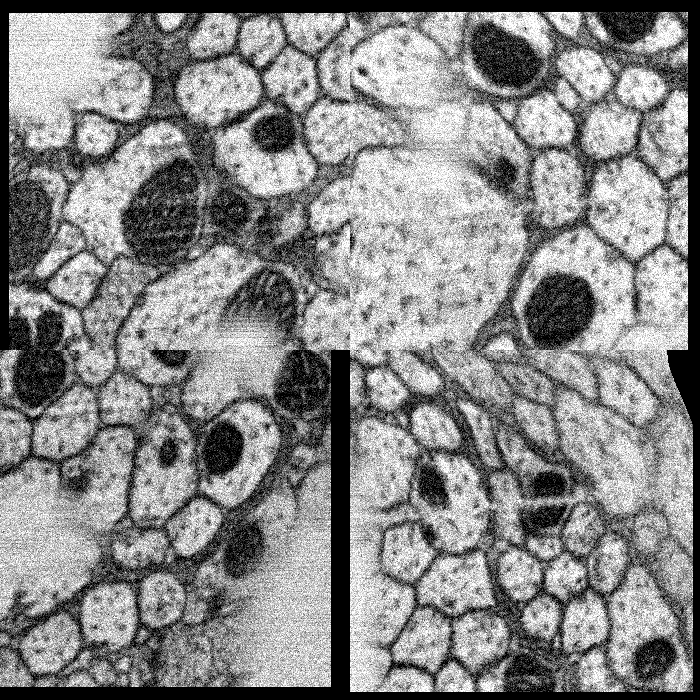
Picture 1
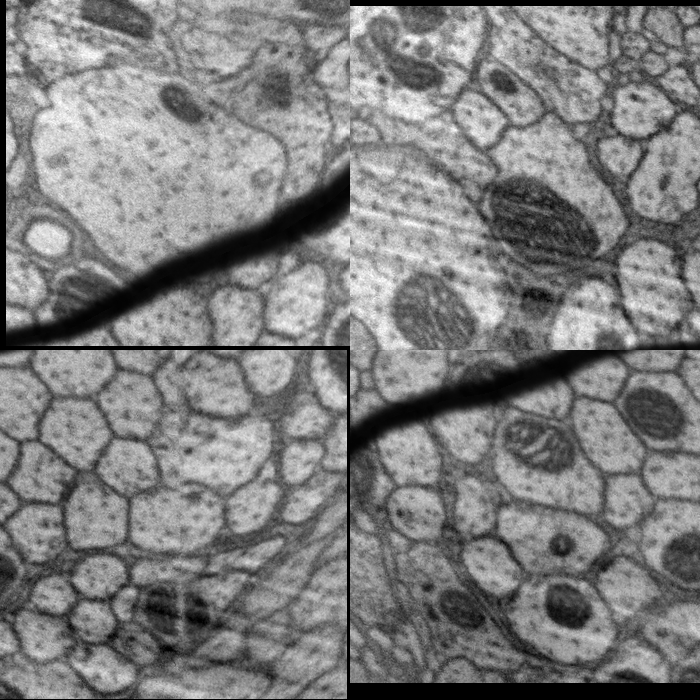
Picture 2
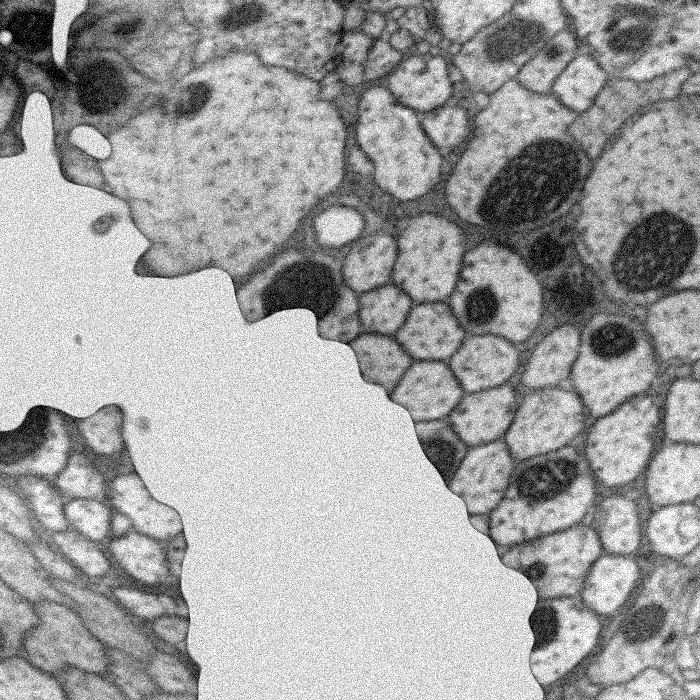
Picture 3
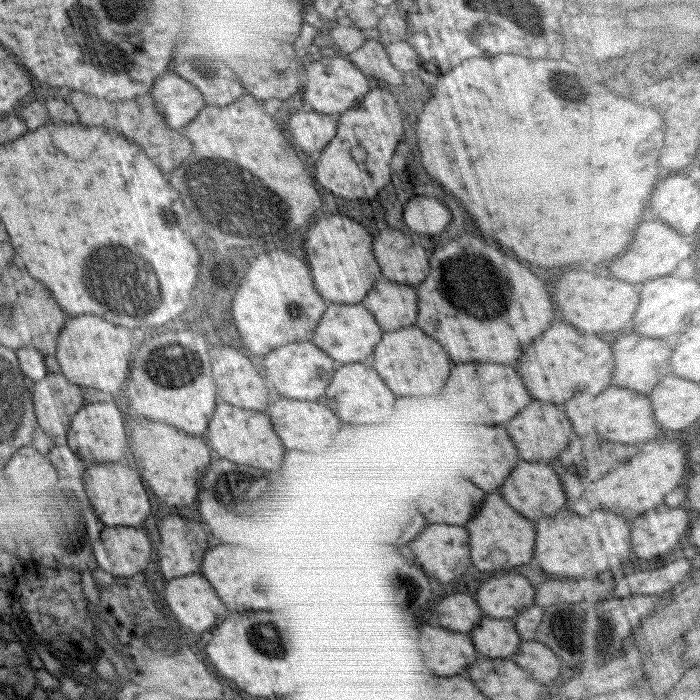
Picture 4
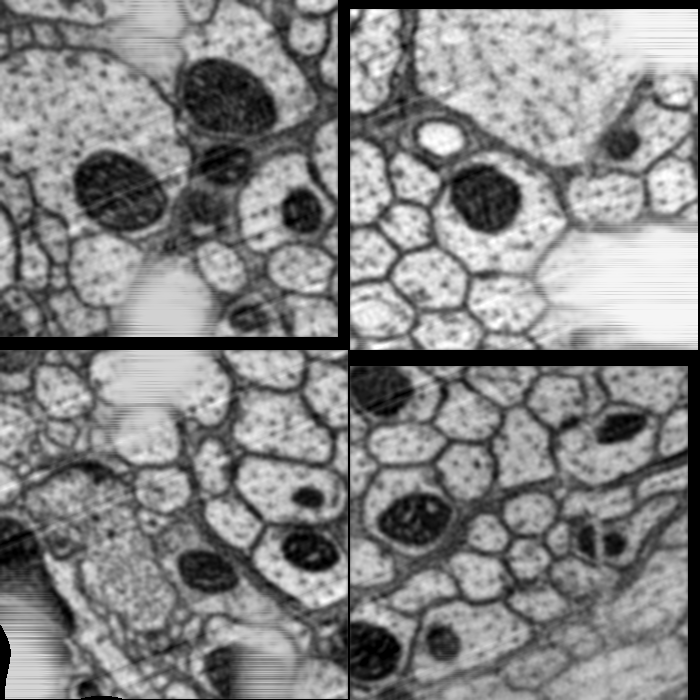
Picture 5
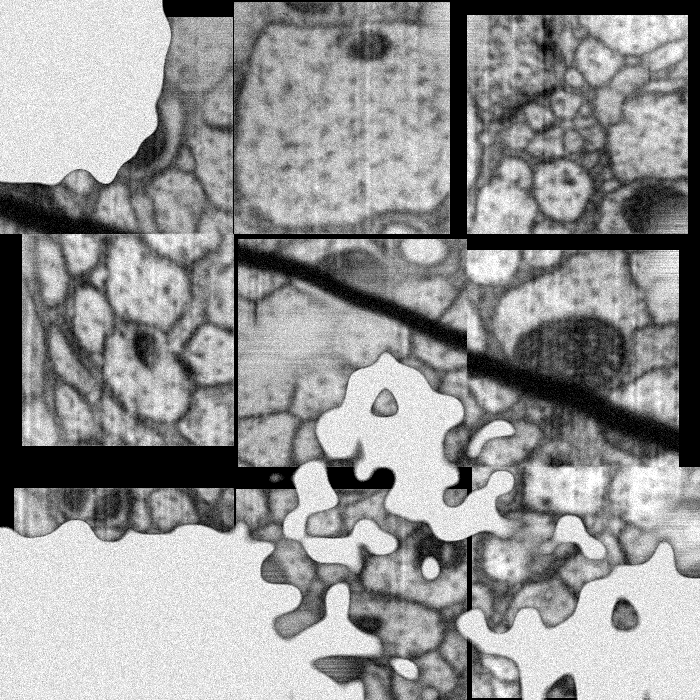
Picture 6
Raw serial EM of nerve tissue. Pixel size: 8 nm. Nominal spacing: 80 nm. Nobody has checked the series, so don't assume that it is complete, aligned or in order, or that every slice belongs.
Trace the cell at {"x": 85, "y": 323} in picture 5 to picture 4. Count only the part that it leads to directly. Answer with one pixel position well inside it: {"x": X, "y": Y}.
{"x": 55, "y": 401}

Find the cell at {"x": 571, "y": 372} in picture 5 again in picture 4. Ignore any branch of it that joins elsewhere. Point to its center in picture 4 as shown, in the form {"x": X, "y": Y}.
{"x": 541, "y": 432}

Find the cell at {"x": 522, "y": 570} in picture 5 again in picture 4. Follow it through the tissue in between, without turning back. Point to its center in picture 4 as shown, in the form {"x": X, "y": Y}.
{"x": 494, "y": 638}

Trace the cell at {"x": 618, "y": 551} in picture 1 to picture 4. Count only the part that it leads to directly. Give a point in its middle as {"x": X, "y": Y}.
{"x": 500, "y": 682}

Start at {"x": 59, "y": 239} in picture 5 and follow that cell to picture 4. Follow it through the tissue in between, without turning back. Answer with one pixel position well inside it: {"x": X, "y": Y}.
{"x": 23, "y": 316}

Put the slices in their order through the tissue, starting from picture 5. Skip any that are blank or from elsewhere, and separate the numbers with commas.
5, 1, 6, 3, 2, 4

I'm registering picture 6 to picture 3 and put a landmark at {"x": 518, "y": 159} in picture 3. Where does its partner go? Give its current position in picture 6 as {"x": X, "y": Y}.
{"x": 581, "y": 324}

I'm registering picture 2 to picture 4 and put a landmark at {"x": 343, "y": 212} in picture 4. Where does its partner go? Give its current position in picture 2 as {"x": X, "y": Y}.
{"x": 647, "y": 233}

